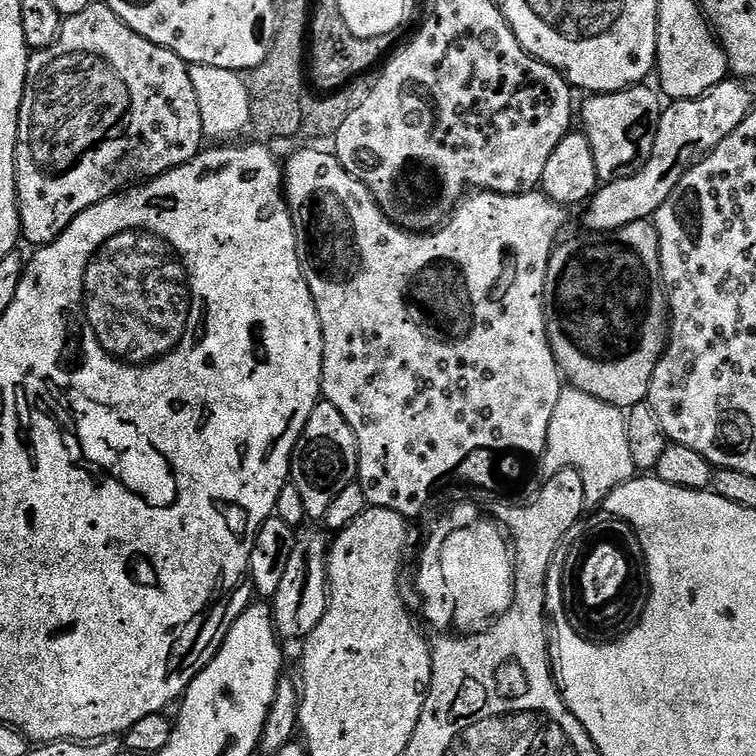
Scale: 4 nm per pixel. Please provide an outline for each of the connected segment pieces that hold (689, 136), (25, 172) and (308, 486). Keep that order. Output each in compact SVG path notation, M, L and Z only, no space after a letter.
M740 78L723 80L718 86L714 86L705 96L690 98L689 100L673 100L661 111L658 122L658 134L654 138L654 150L652 157L646 161L642 168L630 178L615 180L609 184L597 187L592 199L587 201L584 212L584 224L589 233L613 232L622 226L630 226L630 222L651 221L656 211L674 194L674 186L682 182L684 175L692 169L703 156L709 156L716 149L718 142L722 142L754 111L752 104L752 92L747 88L745 81Z
M93 2L90 6L86 6L86 10L82 10L82 14L67 17L54 46L46 46L29 55L26 90L22 98L16 143L18 210L20 230L25 241L29 240L32 246L43 246L54 242L67 230L70 222L90 206L101 204L106 198L115 196L117 192L123 192L141 182L154 180L157 176L166 174L178 166L190 163L195 156L200 155L205 147L206 137L202 130L202 110L198 110L198 97L194 94L188 69L189 65L185 64L182 58L178 58L178 54L142 38L142 34L134 34L134 30L130 30L130 26L126 26L122 18L118 18L118 14L114 14L114 10L110 10L104 2Z
M321 399L320 403L314 406L292 452L290 483L298 486L298 494L302 494L308 520L323 521L334 503L334 498L338 498L338 494L342 494L346 486L357 483L359 475L360 451L354 430L350 422L342 418L338 406L334 406L326 399Z

